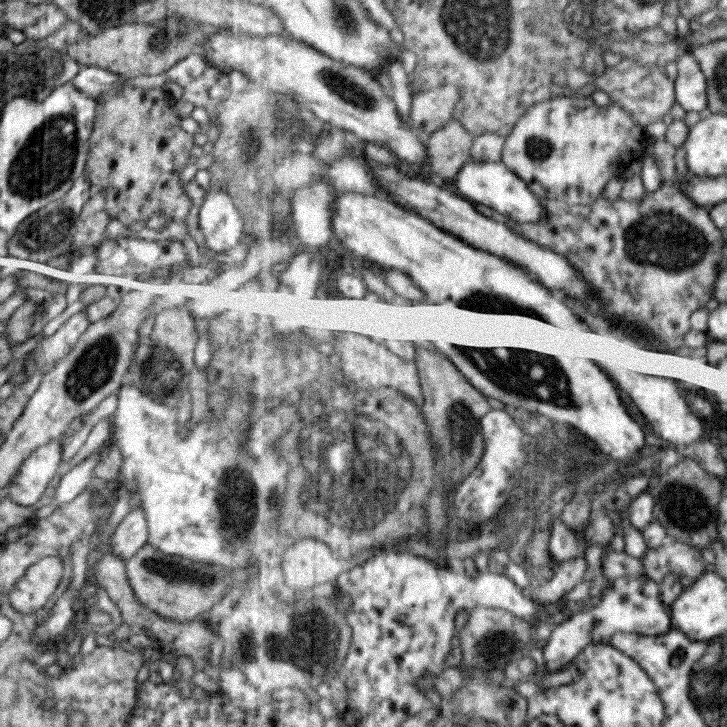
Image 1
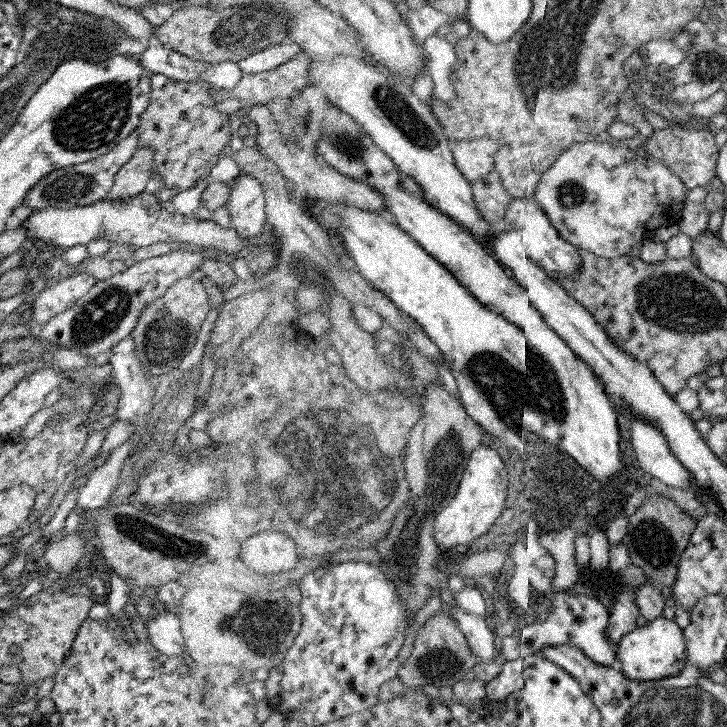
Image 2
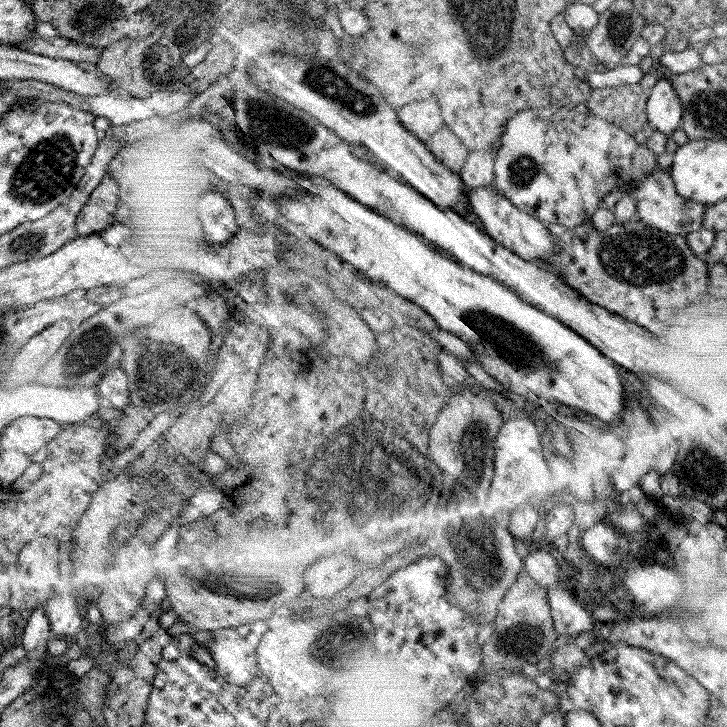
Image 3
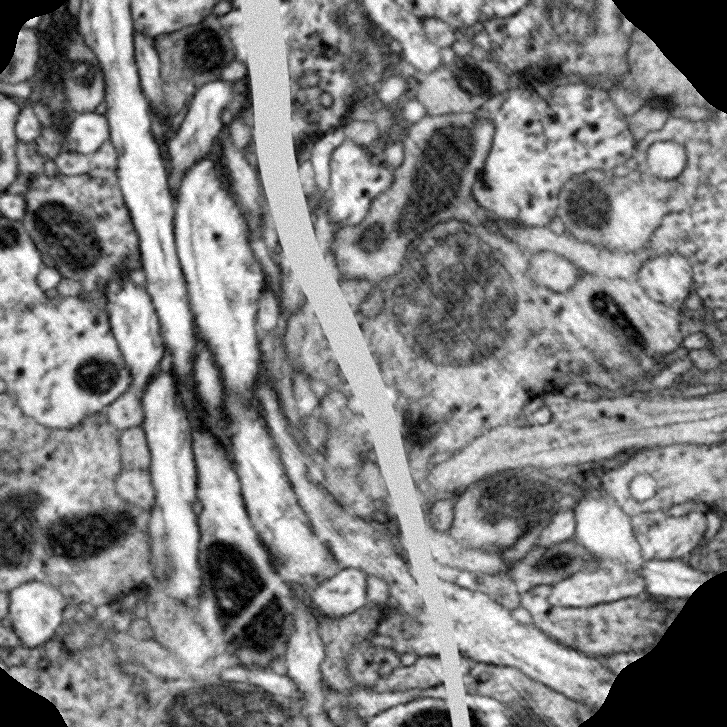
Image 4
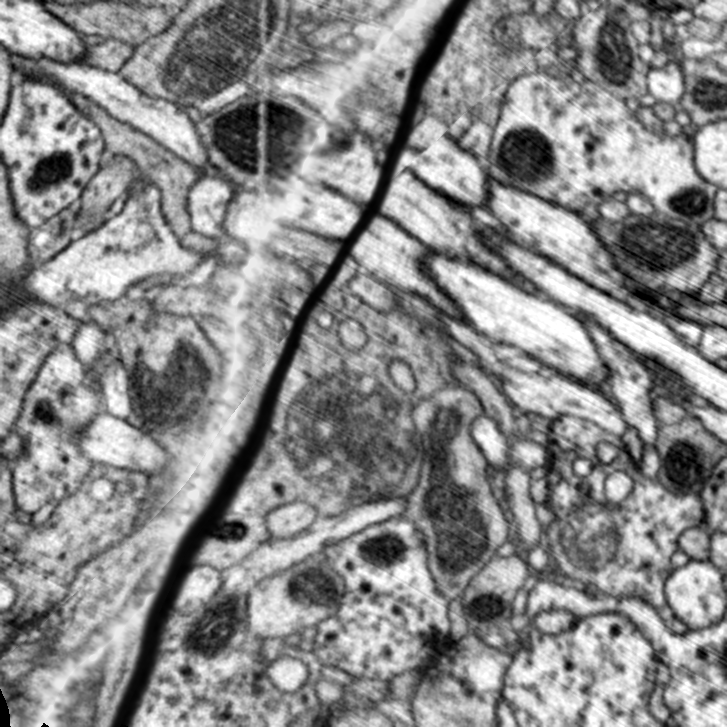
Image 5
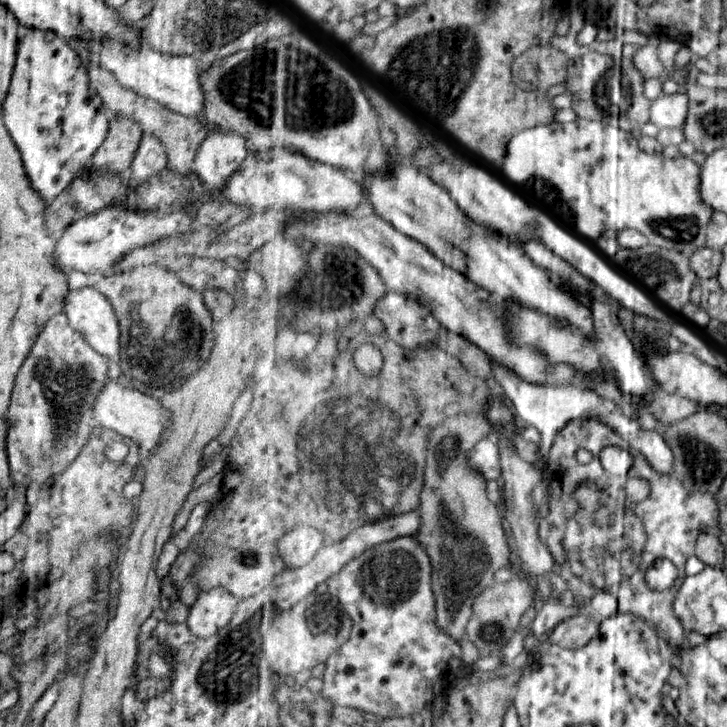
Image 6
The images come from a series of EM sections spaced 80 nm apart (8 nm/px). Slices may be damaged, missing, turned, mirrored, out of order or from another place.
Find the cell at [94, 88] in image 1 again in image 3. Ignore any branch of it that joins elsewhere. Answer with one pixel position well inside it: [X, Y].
[120, 112]

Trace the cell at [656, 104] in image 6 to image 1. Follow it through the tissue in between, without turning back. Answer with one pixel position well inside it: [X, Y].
[693, 88]

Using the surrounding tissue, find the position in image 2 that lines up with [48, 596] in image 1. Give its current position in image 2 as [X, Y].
[12, 526]

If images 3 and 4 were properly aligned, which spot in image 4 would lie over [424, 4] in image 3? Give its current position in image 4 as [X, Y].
[57, 568]

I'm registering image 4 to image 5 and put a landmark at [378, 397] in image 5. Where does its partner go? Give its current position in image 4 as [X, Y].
[406, 304]

